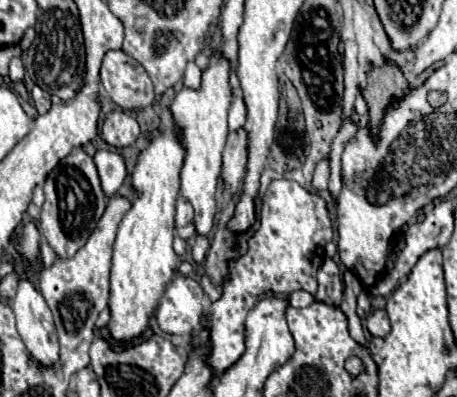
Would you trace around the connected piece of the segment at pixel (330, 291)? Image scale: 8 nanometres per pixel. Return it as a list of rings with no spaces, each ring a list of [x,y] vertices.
[[[326,258],[322,268],[318,270],[318,292],[316,300],[340,306],[342,302],[342,280],[340,280],[340,270],[332,258]]]

